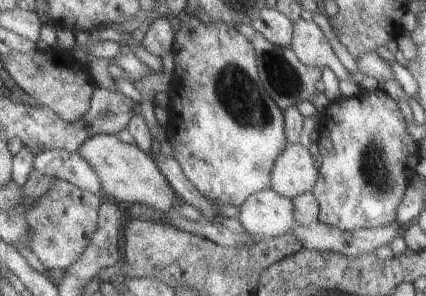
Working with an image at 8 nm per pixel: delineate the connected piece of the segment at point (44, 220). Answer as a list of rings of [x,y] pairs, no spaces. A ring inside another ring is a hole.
[[[56,178],[52,189],[42,195],[26,212],[30,223],[30,247],[45,270],[68,269],[88,249],[99,224],[102,199],[96,193],[84,191],[80,186]]]

